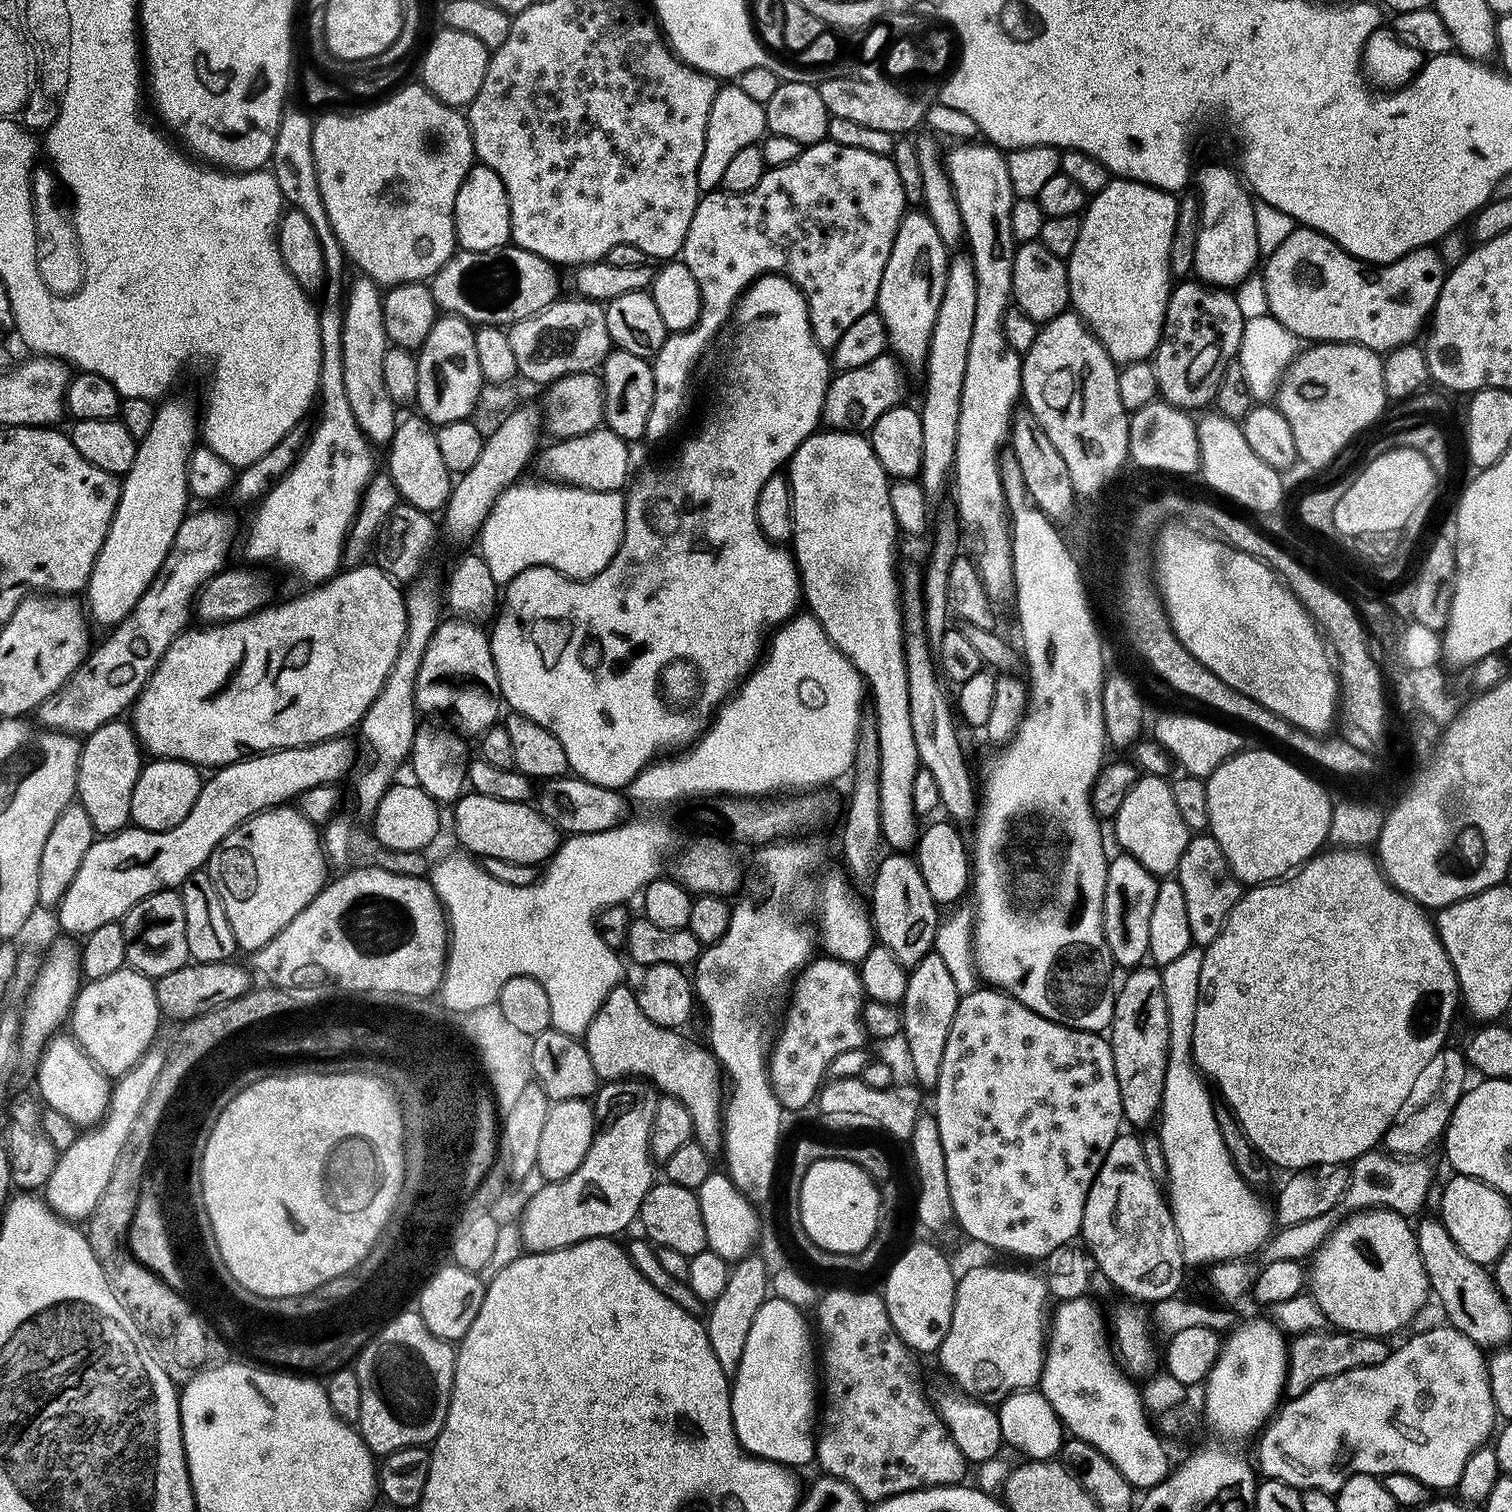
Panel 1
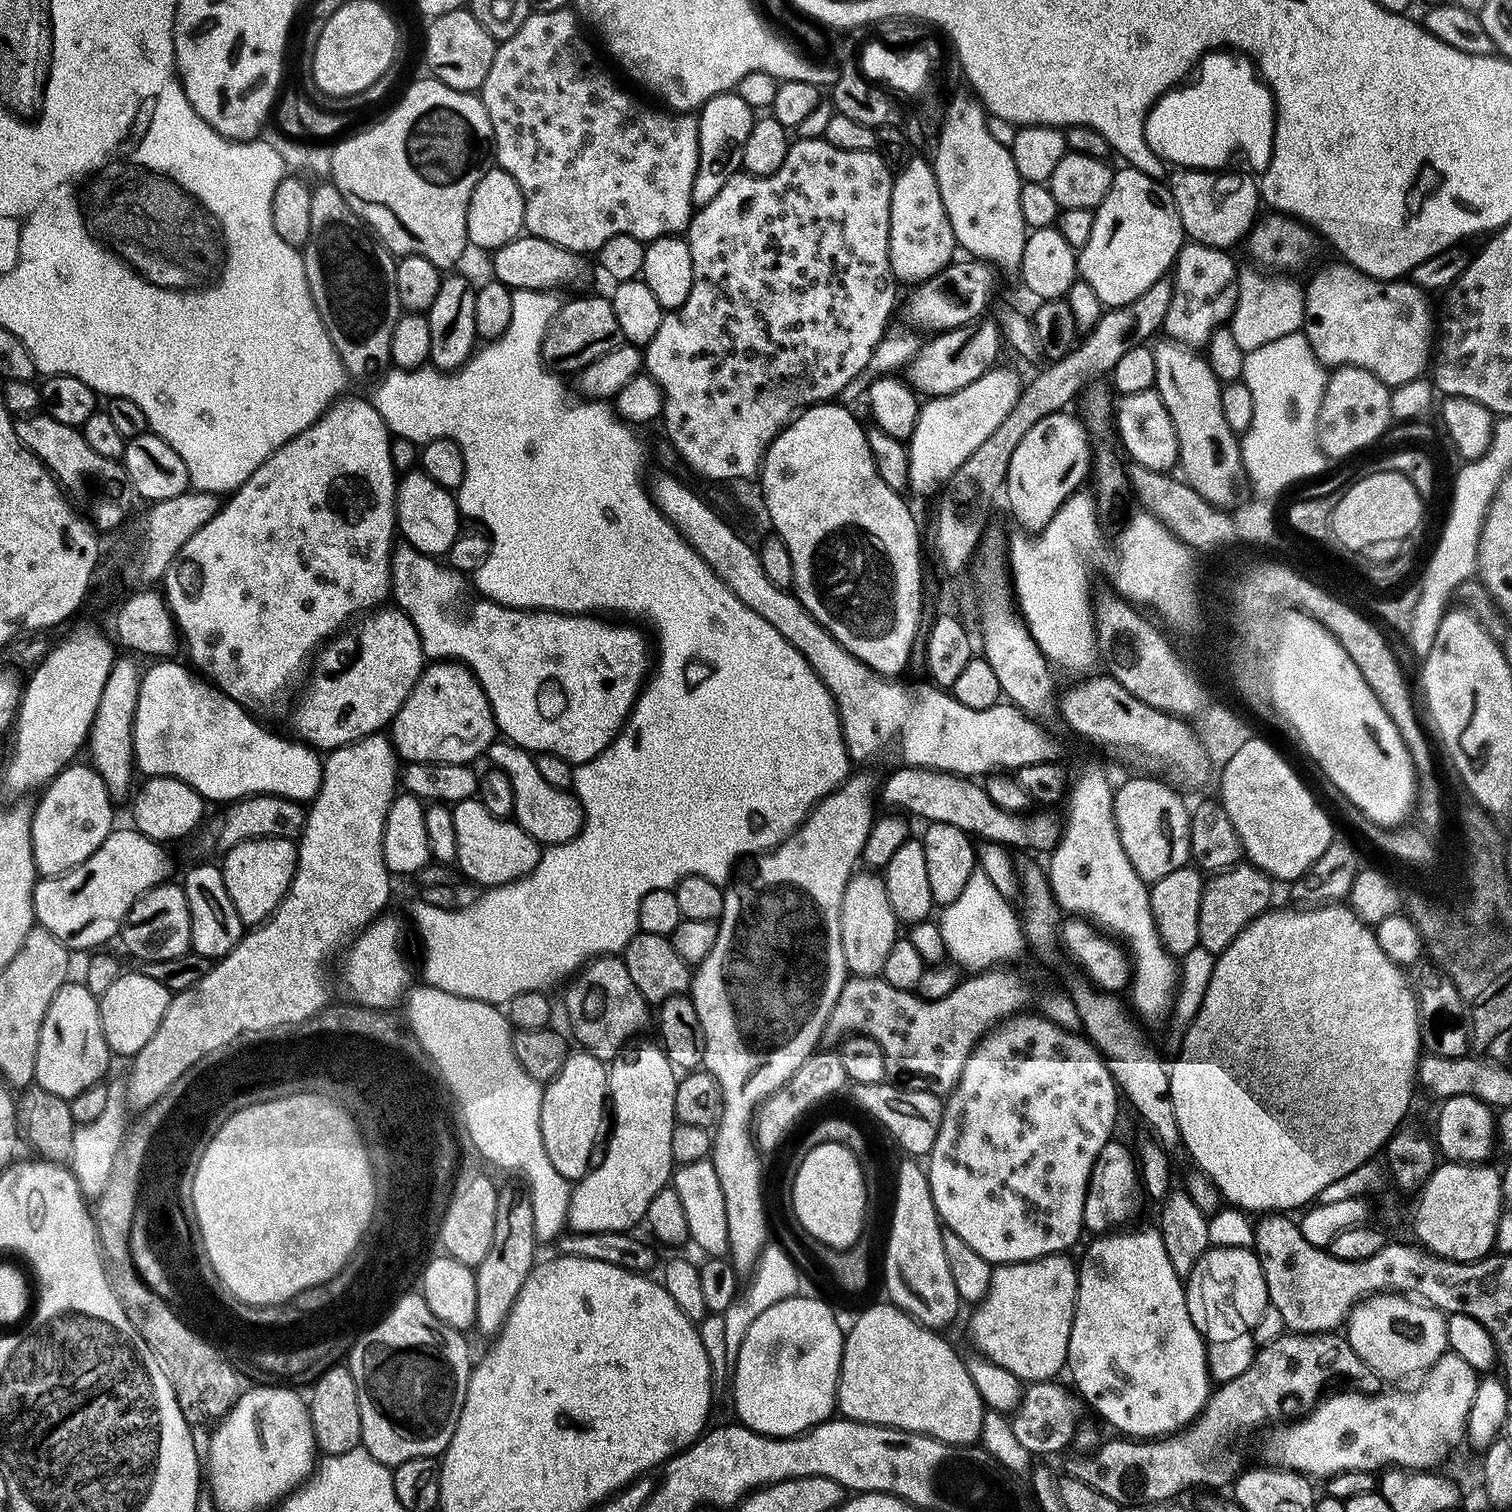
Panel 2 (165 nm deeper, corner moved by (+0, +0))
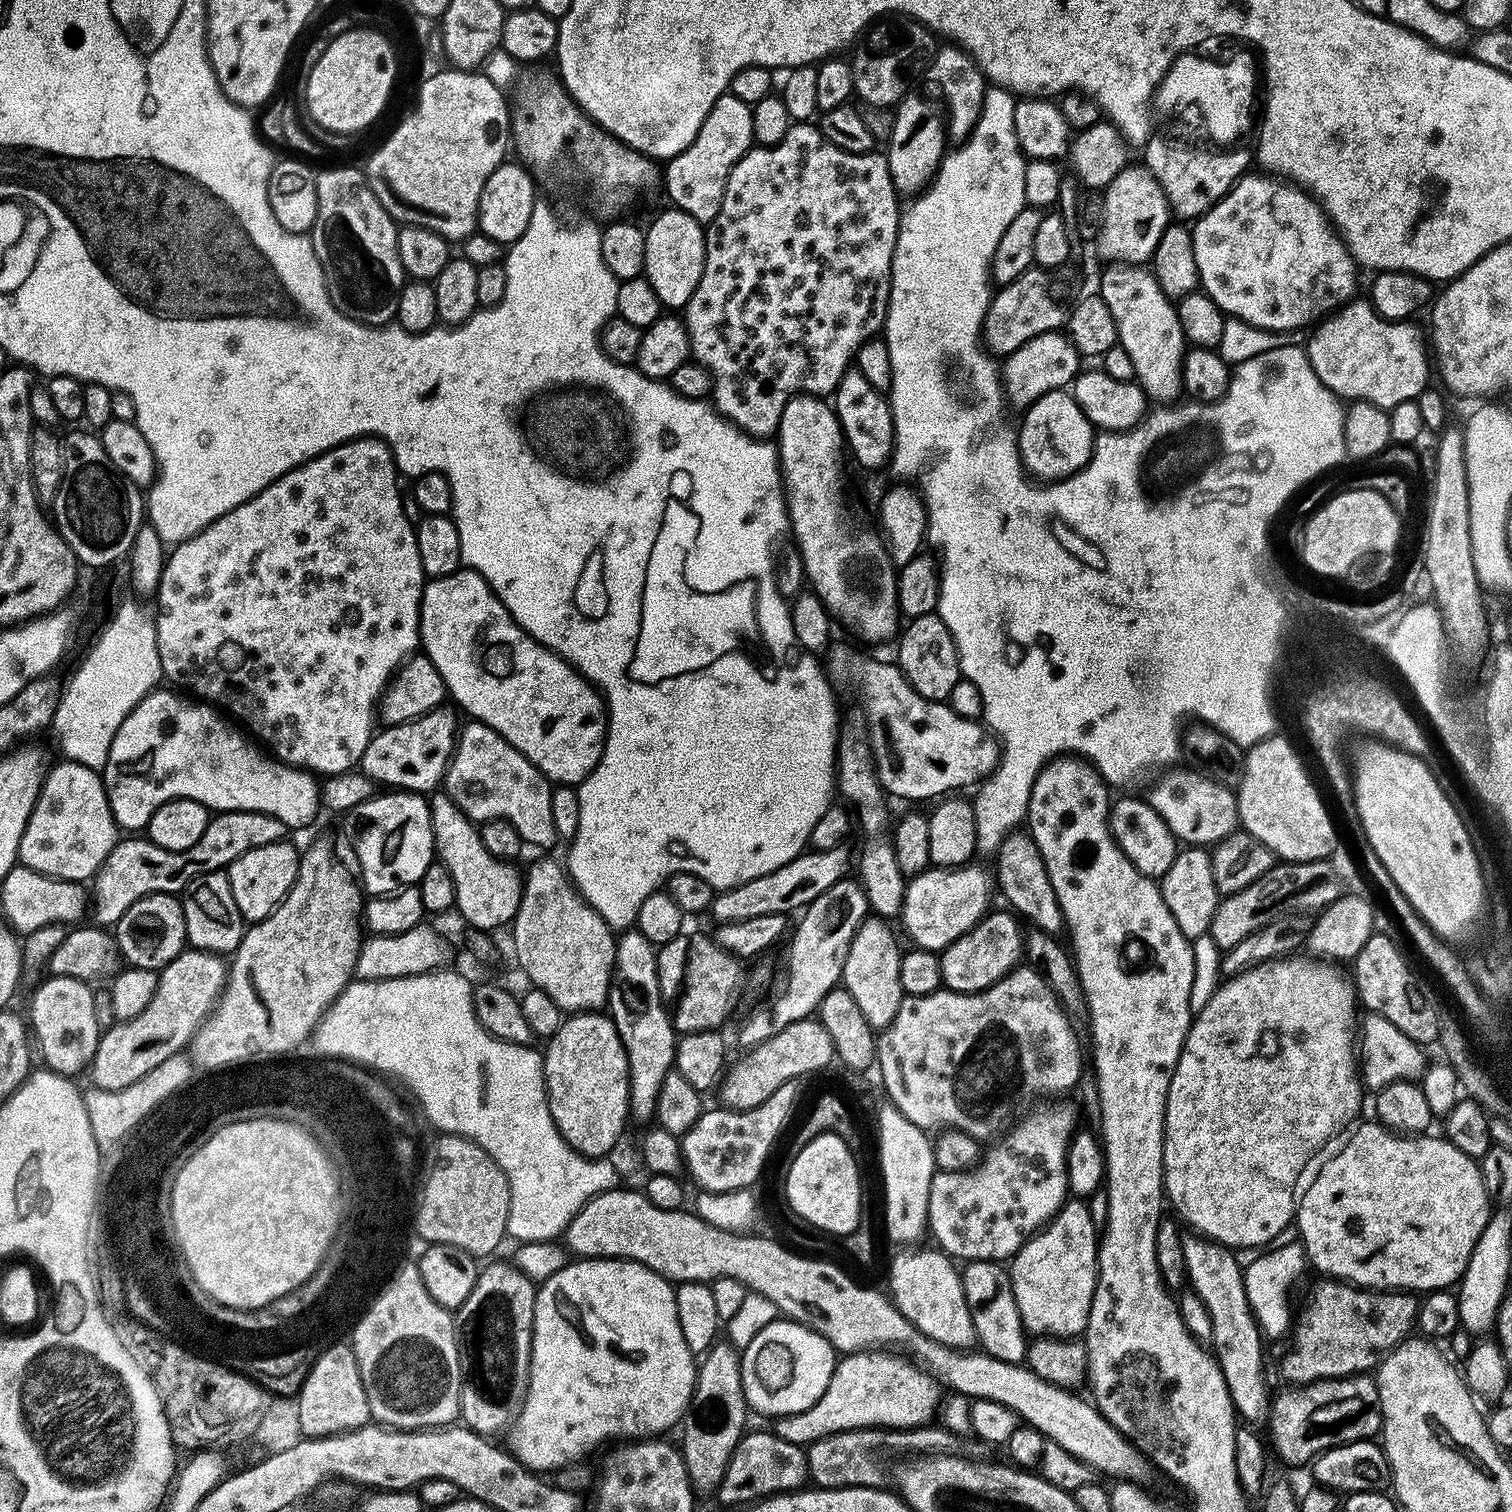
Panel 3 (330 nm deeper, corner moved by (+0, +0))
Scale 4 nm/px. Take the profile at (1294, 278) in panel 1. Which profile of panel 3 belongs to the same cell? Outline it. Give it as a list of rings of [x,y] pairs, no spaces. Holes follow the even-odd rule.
[[[1353,298],[1348,301],[1347,304],[1342,308],[1336,309],[1335,312],[1324,317],[1323,320],[1319,321],[1311,329],[1310,335],[1306,340],[1306,351],[1308,354],[1308,361],[1310,366],[1314,370],[1314,374],[1318,374],[1318,378],[1321,382],[1324,383],[1325,388],[1328,388],[1332,391],[1332,395],[1337,398],[1343,398],[1345,401],[1348,399],[1348,402],[1363,402],[1366,404],[1372,404],[1374,407],[1381,410],[1391,410],[1394,406],[1398,406],[1402,402],[1407,400],[1416,400],[1421,396],[1423,392],[1429,387],[1428,384],[1428,360],[1430,364],[1430,356],[1427,356],[1424,353],[1424,344],[1426,348],[1426,340],[1420,337],[1420,332],[1418,329],[1412,325],[1412,322],[1405,322],[1402,320],[1387,320],[1382,318],[1376,313],[1376,309],[1372,307],[1371,303],[1367,299],[1360,300],[1361,298]]]

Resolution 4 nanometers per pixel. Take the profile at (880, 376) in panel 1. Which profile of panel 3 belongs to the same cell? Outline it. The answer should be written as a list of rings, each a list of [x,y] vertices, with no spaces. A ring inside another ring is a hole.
[[[1072,266],[1062,268],[1027,268],[1014,282],[1003,285],[993,295],[988,304],[988,313],[984,315],[982,340],[987,351],[992,354],[1001,352],[1008,357],[1020,346],[1036,335],[1063,329],[1072,313],[1072,306],[1078,299],[1076,287],[1080,280]]]

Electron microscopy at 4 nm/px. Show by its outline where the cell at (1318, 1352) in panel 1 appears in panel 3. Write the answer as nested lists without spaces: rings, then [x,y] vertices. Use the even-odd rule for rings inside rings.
[[[1368,1374],[1284,1386],[1277,1396],[1275,1393],[1271,1397],[1266,1427],[1281,1458],[1288,1464],[1300,1464],[1304,1460],[1304,1432],[1324,1428],[1327,1424],[1340,1424],[1367,1408],[1375,1409],[1379,1403],[1378,1386]]]

